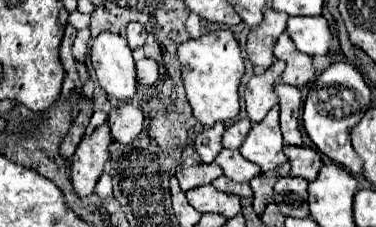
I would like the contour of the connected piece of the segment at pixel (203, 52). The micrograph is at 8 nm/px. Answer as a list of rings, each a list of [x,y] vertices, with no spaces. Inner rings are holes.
[[[218,28],[202,34],[200,38],[188,40],[178,46],[178,60],[182,64],[184,88],[194,116],[206,128],[216,122],[234,120],[240,112],[238,86],[244,76],[244,58],[234,32],[230,32],[228,28]]]

